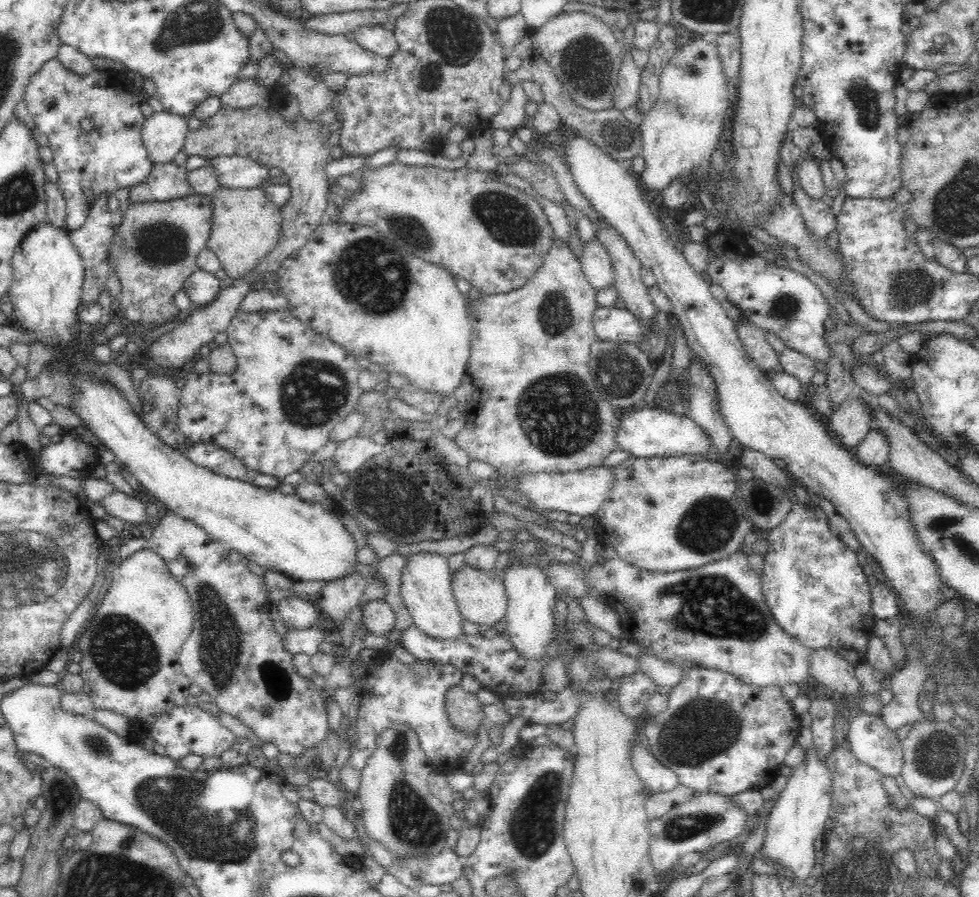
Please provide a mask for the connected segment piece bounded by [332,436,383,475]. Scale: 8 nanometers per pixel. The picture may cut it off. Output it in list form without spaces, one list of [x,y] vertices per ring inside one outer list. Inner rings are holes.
[[[354,436],[339,444],[332,459],[335,465],[348,475],[358,470],[369,458],[382,451],[383,447],[374,444],[370,437]]]

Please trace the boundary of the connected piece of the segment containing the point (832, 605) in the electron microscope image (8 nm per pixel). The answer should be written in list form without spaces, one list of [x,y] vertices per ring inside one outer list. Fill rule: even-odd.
[[[793,498],[793,507],[785,521],[768,531],[770,543],[764,555],[764,571],[761,574],[761,589],[776,622],[800,644],[816,650],[831,648],[852,665],[862,664],[867,659],[866,644],[873,634],[874,615],[870,607],[871,589],[863,568],[858,564],[856,552],[848,549],[840,538],[828,529],[824,512],[813,500],[812,509],[805,508]]]

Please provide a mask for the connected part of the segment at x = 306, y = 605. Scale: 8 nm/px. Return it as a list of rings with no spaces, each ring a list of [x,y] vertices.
[[[286,597],[278,607],[280,620],[288,629],[302,630],[323,624],[323,618],[316,604],[300,597]]]

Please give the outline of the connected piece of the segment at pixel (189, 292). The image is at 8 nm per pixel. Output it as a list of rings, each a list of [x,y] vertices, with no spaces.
[[[196,269],[182,286],[182,291],[196,307],[204,307],[213,302],[223,290],[223,283],[216,279],[214,273]]]

